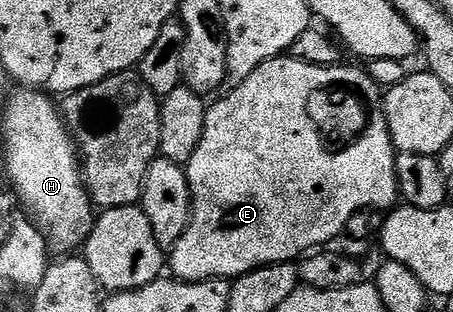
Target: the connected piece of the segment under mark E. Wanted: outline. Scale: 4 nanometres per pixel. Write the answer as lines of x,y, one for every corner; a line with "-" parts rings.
288,56
272,58
259,64
259,68
255,68
255,72
251,72
251,76
247,76
247,80
239,84
239,88
229,90
226,95
226,98
218,97
216,99
218,102
214,106
212,103
206,109
199,148
195,148
195,156
191,156
187,163
191,213
187,228
181,239
171,247
171,253
167,258
167,266
170,271
173,269
171,274
174,279
183,282
210,282
213,278
236,280
253,270
258,270
261,266
273,266
276,262
293,262
298,256
305,256
318,248
328,247
325,245
336,240
350,220
362,212
370,212
369,210
385,212
398,205
398,153
393,149
393,141
387,128
383,90
373,83
371,75
364,74
359,67
344,64
312,66

